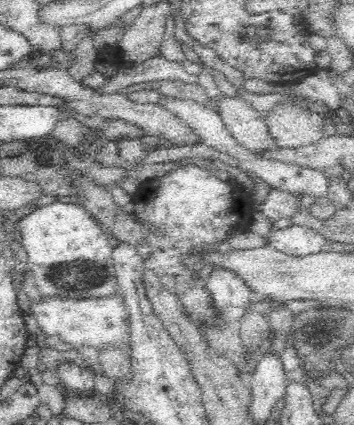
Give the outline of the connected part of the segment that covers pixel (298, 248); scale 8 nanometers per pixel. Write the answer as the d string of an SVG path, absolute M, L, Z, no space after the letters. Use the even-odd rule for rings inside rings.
M292 225L274 229L265 240L270 247L301 257L316 254L326 248L326 238L306 226Z

